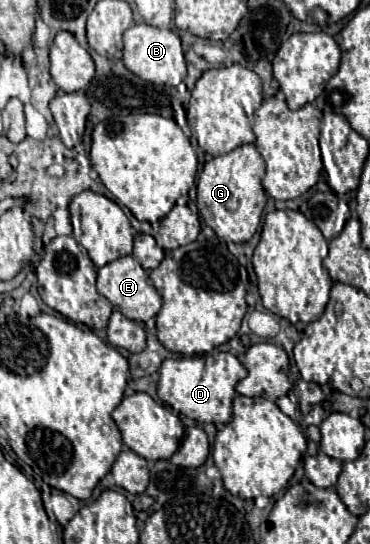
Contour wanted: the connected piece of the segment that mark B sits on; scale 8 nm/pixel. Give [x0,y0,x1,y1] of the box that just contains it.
[123,23,187,85]

